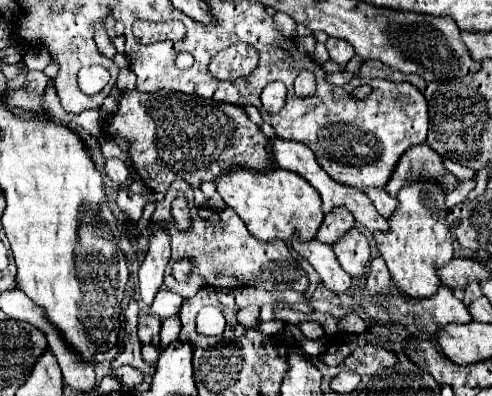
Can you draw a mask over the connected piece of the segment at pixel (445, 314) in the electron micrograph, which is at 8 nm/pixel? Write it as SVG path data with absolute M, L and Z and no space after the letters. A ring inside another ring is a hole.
M376 257L370 263L370 273L368 273L368 281L362 291L360 303L362 303L364 315L372 317L374 321L382 321L382 323L402 321L404 325L416 325L420 331L426 331L428 335L434 335L436 331L440 331L440 327L448 323L470 323L472 321L472 315L466 309L466 305L460 299L456 299L448 287L440 287L438 293L430 299L404 299L400 289L396 289L396 285L392 283L392 277L382 257Z

